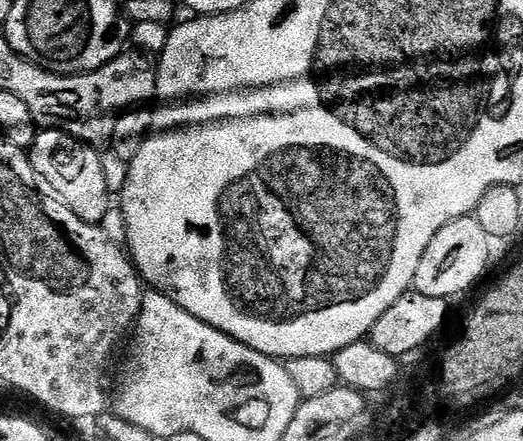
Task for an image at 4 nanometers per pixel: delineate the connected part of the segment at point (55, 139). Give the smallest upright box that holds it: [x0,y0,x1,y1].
[30,129,110,224]

